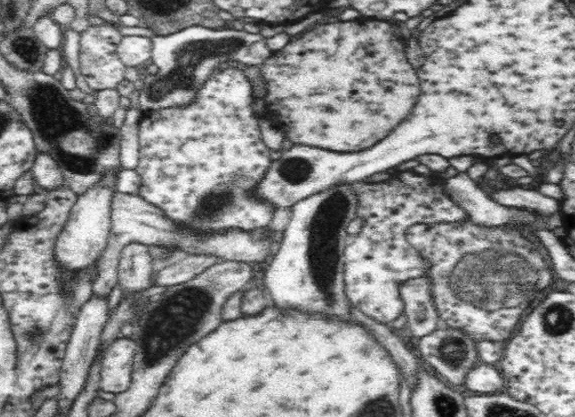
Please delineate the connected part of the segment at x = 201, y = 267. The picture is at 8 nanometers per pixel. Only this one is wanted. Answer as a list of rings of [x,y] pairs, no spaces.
[[[196,253],[178,257],[172,264],[166,265],[156,275],[158,285],[174,286],[192,280],[213,264],[222,262],[222,256],[216,253]]]

